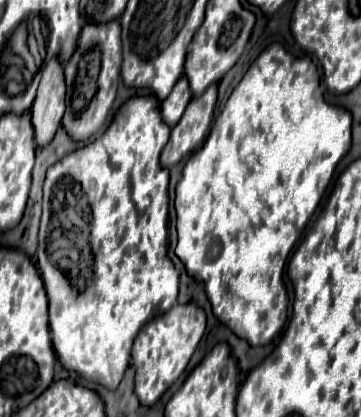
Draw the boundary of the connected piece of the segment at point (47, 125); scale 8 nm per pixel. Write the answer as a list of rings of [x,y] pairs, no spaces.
[[[51,60],[41,70],[41,84],[37,90],[35,104],[31,108],[35,142],[37,146],[47,146],[65,114],[65,78],[59,60]]]

